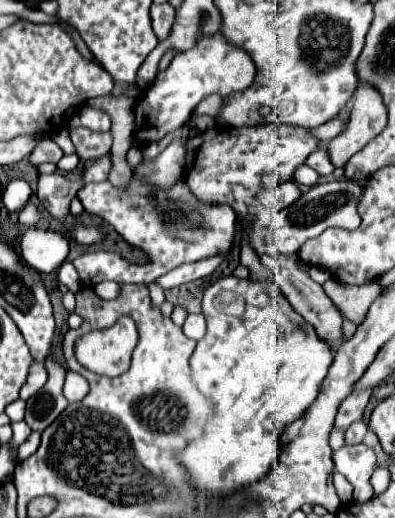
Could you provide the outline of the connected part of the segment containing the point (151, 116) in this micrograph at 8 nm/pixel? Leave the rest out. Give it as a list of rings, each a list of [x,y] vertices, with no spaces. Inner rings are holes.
[[[216,33],[214,37],[200,37],[198,45],[190,51],[178,53],[170,61],[168,69],[160,71],[154,83],[138,99],[134,107],[134,115],[136,115],[134,139],[138,143],[160,141],[160,135],[166,135],[168,131],[188,123],[194,105],[198,105],[206,95],[218,93],[224,99],[234,91],[242,91],[250,87],[254,75],[256,69],[252,59],[244,51],[238,51],[238,47],[228,45],[220,33]]]

